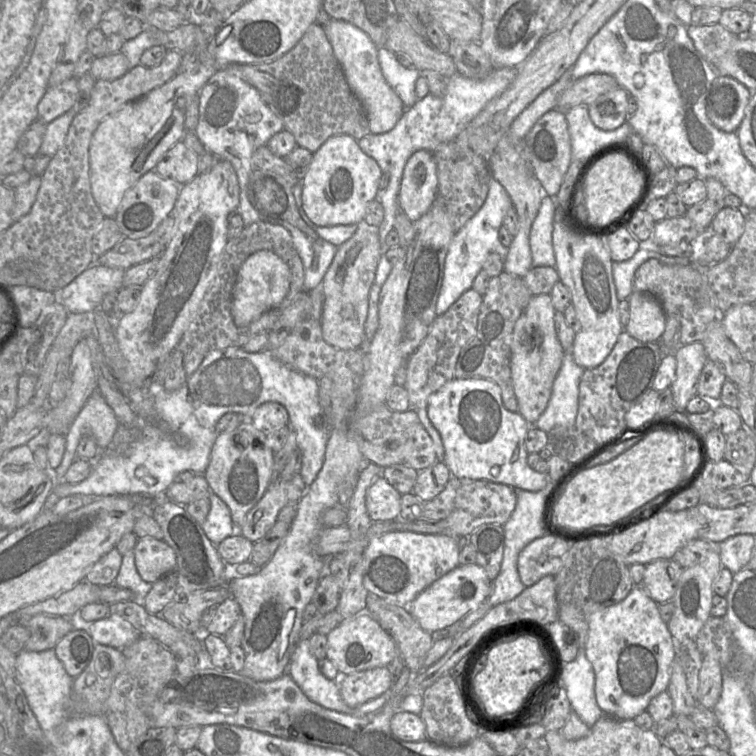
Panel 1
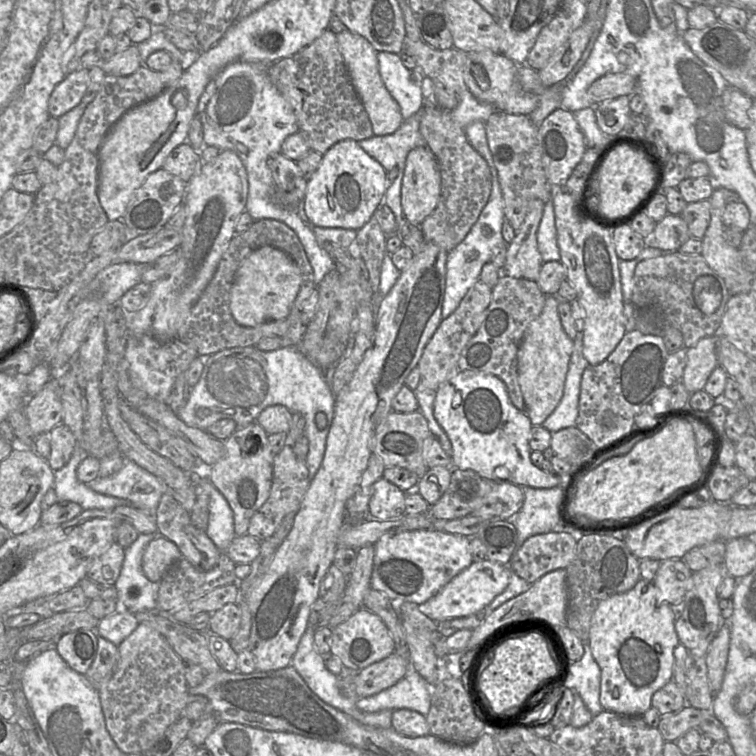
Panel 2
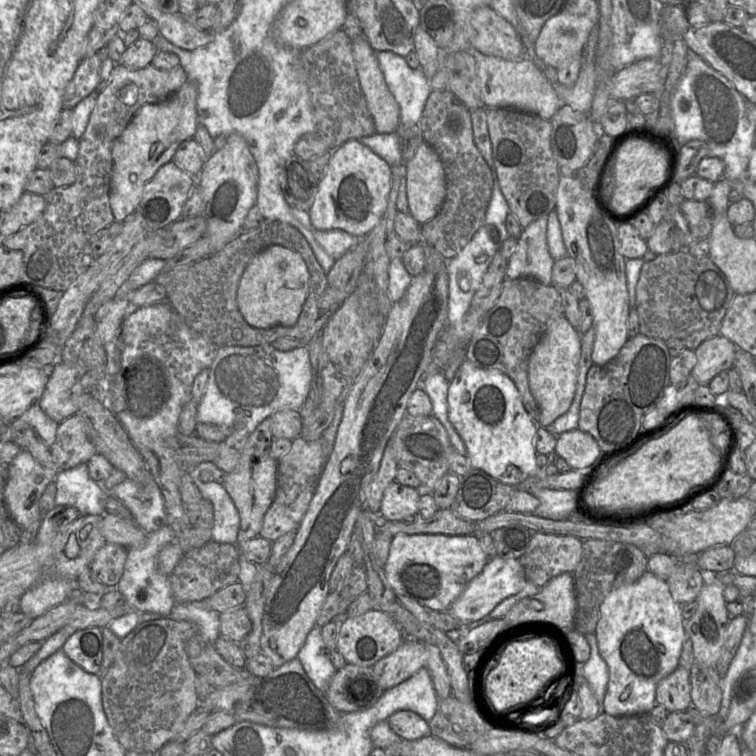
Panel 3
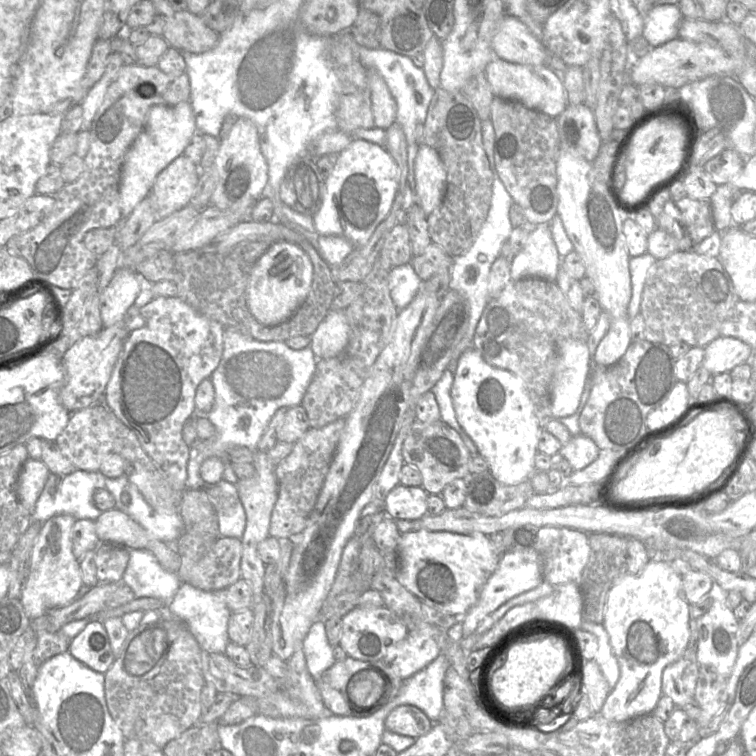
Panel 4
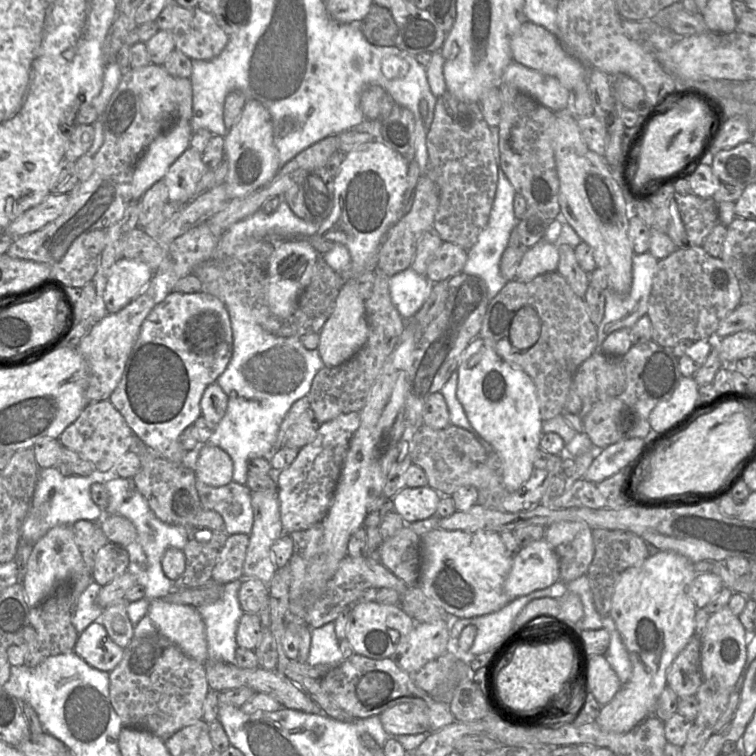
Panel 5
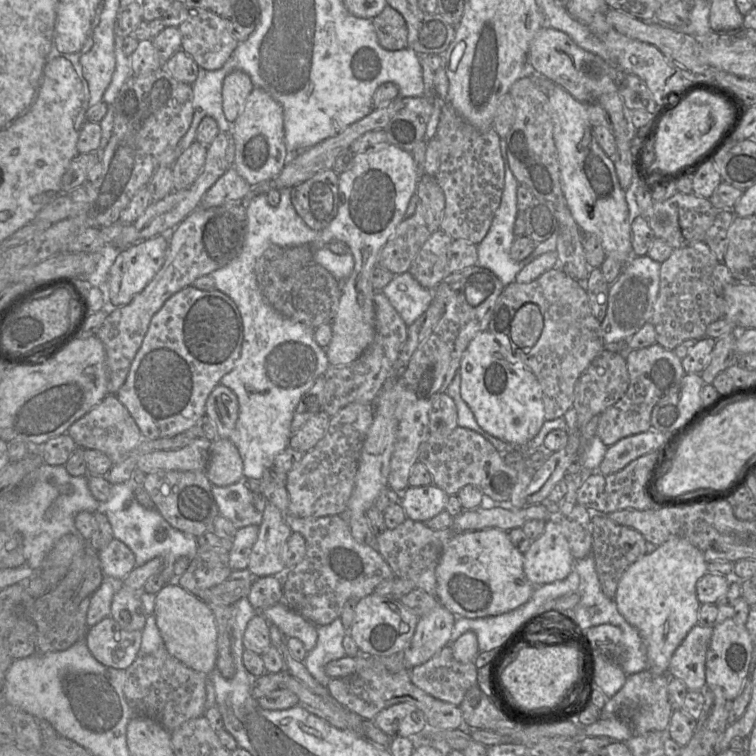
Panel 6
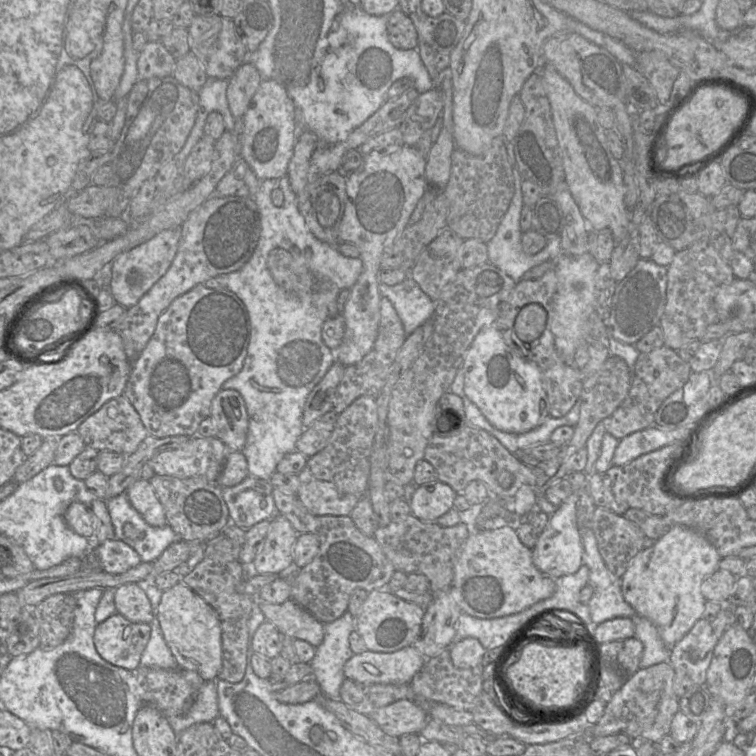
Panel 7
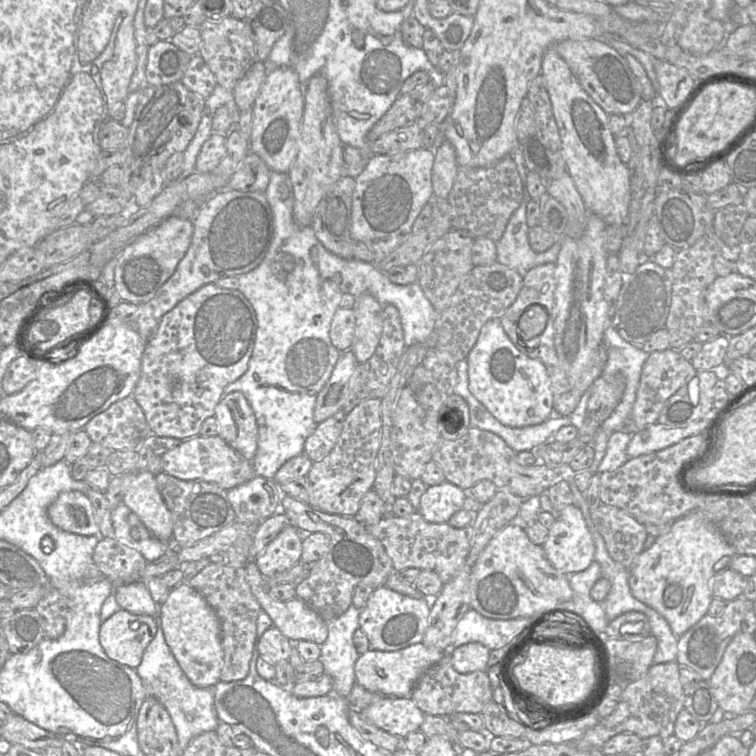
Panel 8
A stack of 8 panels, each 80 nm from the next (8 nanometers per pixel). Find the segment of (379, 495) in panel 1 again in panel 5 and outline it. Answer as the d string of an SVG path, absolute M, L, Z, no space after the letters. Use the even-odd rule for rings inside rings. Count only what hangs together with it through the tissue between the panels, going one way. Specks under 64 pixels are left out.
M405 486L393 497L394 510L405 523L427 519L436 515L441 494L430 486L410 488Z

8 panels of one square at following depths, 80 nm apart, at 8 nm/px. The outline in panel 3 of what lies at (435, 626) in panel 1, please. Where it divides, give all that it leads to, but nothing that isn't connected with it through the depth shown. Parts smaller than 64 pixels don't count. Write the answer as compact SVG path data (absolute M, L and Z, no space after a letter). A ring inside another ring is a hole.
M490 558L483 570L467 584L447 611L462 624L476 622L487 616L503 600L520 592L526 583L525 570L519 559Z

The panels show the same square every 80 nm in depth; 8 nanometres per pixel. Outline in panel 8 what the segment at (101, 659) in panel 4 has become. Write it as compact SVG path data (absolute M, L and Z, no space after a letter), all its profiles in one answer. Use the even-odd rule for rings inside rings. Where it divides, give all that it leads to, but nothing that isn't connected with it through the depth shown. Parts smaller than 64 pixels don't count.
M119 609L102 622L99 642L109 658L136 669L156 632L156 617Z

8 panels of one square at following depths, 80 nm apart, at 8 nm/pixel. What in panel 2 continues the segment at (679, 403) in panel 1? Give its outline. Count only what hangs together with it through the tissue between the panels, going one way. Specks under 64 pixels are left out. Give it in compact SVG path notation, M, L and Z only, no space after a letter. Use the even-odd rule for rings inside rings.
M708 336L687 348L687 361L681 382L690 394L702 390L712 371L719 366L716 341L717 336Z

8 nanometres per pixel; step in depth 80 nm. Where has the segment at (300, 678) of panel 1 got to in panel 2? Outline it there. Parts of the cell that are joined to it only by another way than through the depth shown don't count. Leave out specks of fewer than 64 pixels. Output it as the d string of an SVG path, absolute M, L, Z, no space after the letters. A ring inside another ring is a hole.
M309 628L302 635L291 662L291 665L302 676L309 688L324 702L346 713L364 725L380 728L391 728L392 710L381 710L374 713L363 712L358 709L355 700L351 700L342 693L339 686L339 678L327 669L325 665L325 657L315 648L314 630L315 628Z

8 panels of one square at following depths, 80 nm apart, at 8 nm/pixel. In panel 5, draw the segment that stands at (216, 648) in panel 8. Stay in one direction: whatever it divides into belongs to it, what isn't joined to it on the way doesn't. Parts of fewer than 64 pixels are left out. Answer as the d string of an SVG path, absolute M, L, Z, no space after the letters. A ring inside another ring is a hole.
M153 599L148 615L156 630L184 654L202 664L209 659L205 624L197 607Z

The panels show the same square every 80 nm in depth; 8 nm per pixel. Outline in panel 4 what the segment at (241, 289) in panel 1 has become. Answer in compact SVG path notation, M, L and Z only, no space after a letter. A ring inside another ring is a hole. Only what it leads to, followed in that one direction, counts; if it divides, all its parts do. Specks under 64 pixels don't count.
M276 241L254 264L246 290L252 316L265 326L287 321L305 300L313 280L313 265L306 252L288 241Z

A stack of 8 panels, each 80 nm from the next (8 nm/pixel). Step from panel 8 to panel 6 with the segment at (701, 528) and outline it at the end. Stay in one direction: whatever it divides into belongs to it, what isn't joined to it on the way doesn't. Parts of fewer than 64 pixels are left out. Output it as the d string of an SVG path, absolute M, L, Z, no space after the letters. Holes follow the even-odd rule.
M670 537L654 552L638 558L623 573L615 595L617 608L638 630L646 646L647 670L653 674L668 674L674 651L698 624L701 604L696 583L707 572L707 561L701 550L683 538Z

